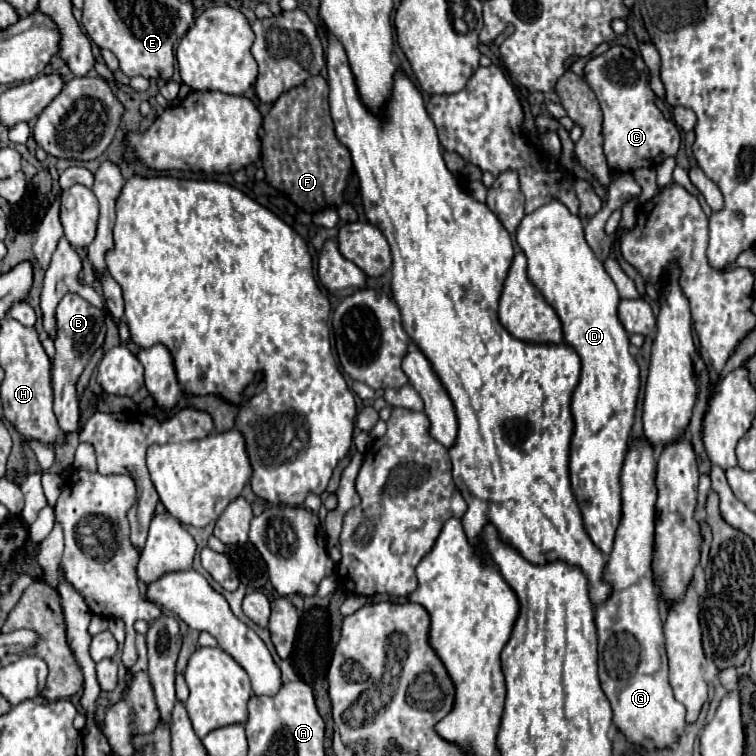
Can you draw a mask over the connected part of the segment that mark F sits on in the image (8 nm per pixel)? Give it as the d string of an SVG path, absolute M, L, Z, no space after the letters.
M316 75L280 95L262 125L262 163L266 181L290 195L306 213L318 213L342 205L342 193L350 175L350 151L338 141L328 107L328 83Z

